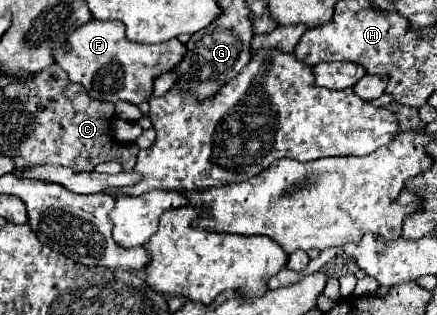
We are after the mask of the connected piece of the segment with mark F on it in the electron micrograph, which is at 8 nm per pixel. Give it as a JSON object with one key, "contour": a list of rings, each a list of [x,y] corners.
{"contour":[[[89,21],[75,29],[65,47],[55,51],[55,61],[67,73],[69,81],[81,83],[85,91],[99,101],[129,101],[139,105],[153,93],[153,83],[159,75],[171,71],[185,55],[185,45],[177,39],[157,45],[133,43],[125,37],[125,25],[121,21]]]}

